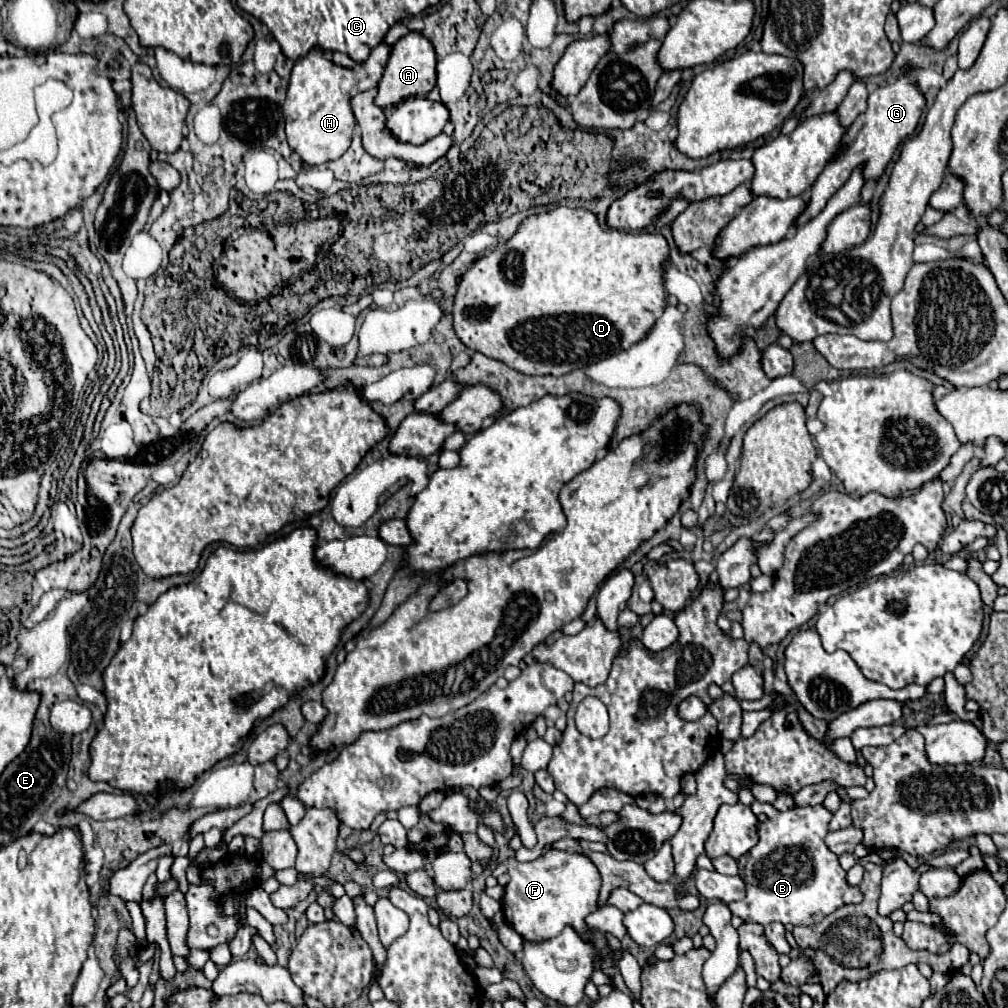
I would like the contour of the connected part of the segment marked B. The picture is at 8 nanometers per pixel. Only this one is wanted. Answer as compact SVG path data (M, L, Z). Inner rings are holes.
M757 800L750 807L754 814L759 811L765 814L767 821L759 825L759 843L739 859L739 873L745 881L747 895L729 905L733 915L739 915L745 923L759 925L773 921L783 925L815 925L827 913L847 903L863 901L861 889L849 885L847 871L841 869L837 855L825 845L831 813L823 805L791 807L785 813Z

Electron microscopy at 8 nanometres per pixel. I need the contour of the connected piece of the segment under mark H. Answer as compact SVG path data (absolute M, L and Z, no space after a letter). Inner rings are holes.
M379 43L367 61L353 69L335 65L319 47L313 47L303 59L299 59L291 71L289 89L283 105L285 111L285 133L289 147L307 163L321 165L339 159L351 145L355 131L355 115L351 109L351 97L377 87L391 47Z

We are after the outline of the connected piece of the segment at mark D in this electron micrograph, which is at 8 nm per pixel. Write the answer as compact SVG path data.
M559 205L547 213L531 215L527 219L523 219L517 233L503 247L497 247L497 249L481 255L473 263L473 267L461 277L457 295L455 295L455 305L453 305L453 329L455 329L457 337L469 349L479 349L483 355L503 361L505 365L509 365L525 375L555 375L555 377L567 375L575 369L589 367L593 363L599 363L605 357L627 351L629 347L637 345L651 333L651 329L655 327L655 323L659 321L659 317L663 315L663 311L667 307L667 289L665 289L663 275L669 269L669 251L671 251L669 243L661 233L647 233L647 231L627 233L627 231L619 231L619 229L601 227L597 215L593 215L591 211L587 211L583 207L571 209L571 207Z

